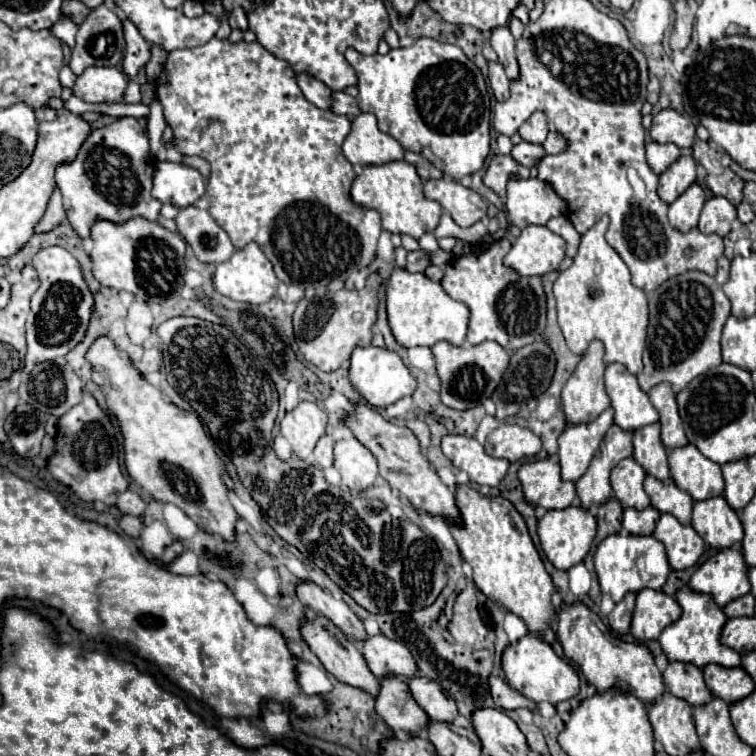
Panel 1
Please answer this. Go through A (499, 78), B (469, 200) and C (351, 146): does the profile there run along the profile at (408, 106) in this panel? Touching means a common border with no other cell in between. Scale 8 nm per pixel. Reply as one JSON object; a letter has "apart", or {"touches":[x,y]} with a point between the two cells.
{"A":{"touches":[487,85]},"B":{"touches":[451,178]},"C":{"touches":[381,130]}}

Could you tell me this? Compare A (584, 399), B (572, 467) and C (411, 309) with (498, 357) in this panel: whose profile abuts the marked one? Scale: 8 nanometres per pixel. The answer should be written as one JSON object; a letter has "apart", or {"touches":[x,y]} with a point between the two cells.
{"A":"apart","B":"apart","C":{"touches":[449,343]}}

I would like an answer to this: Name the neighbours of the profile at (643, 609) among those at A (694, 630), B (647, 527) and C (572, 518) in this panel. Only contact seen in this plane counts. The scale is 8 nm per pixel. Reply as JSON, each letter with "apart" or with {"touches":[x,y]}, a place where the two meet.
{"A":{"touches":[676,620]},"B":"apart","C":"apart"}

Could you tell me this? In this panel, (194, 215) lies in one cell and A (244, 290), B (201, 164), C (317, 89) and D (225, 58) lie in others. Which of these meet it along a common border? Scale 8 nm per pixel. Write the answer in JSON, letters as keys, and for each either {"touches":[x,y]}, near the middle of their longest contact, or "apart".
{"A":{"touches":[228,258]},"B":"apart","C":"apart","D":{"touches":[223,229]}}

